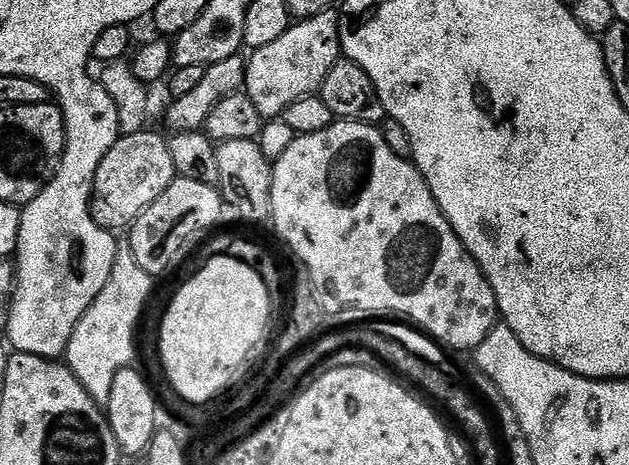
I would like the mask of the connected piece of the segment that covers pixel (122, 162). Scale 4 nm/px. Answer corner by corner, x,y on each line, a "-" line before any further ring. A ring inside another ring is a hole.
145,129
131,135
122,135
108,149
104,161
100,161
100,169
96,169
94,178
94,193
90,201
90,212
96,221
106,231
125,232
172,185
176,177
172,149
167,136
157,135
151,129

